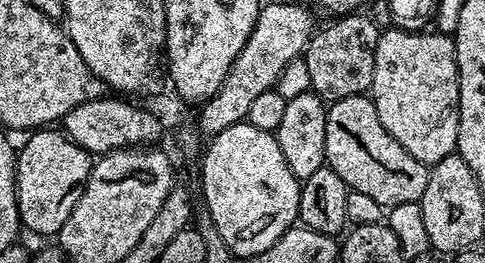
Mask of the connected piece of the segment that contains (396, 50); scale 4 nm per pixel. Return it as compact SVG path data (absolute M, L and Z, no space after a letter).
M397 29L381 30L378 49L374 53L374 81L370 98L378 109L378 117L386 133L390 133L390 137L394 137L394 141L398 141L398 145L410 153L410 157L418 157L418 161L435 165L456 151L460 120L460 78L455 38L448 33L428 34Z

